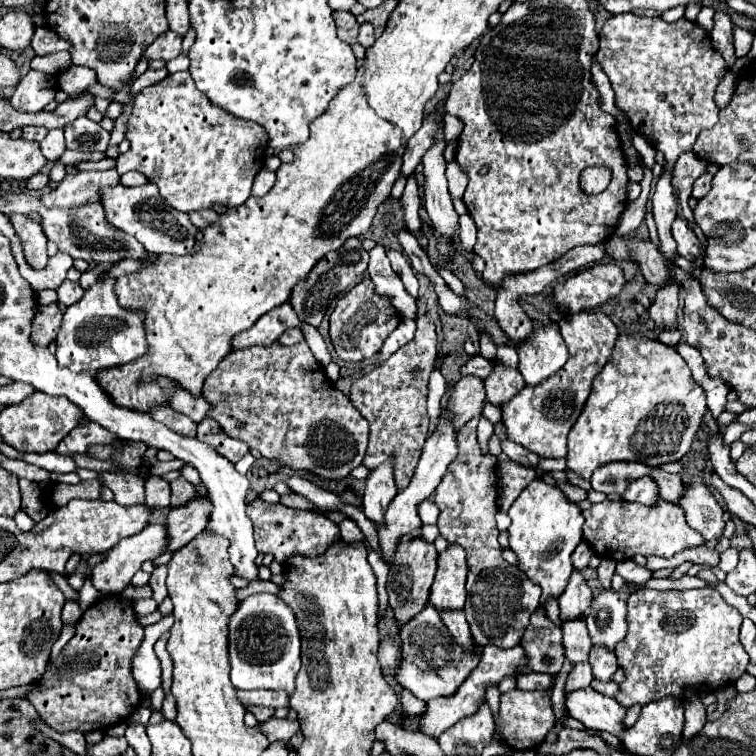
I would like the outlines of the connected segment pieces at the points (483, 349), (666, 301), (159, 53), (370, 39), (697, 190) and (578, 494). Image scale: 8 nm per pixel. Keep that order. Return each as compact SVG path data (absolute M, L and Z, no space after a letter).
M482 334L480 338L480 354L489 360L496 358L497 347L492 338L487 334Z
M675 282L659 288L655 302L649 308L649 318L663 330L677 328L677 310L679 310L679 288Z
M167 30L167 34L161 34L153 44L145 48L143 58L145 60L173 60L181 54L181 36L173 30Z
M361 24L359 28L359 36L357 36L357 42L365 48L369 48L373 42L375 42L375 36L373 36L373 26L369 24Z
M705 172L701 178L697 178L697 180L695 180L695 184L693 184L693 194L691 194L691 196L693 196L693 198L697 198L697 200L699 200L699 198L703 198L703 196L709 192L711 178L713 178L713 176L711 176L709 172Z
M559 483L558 486L565 492L569 500L579 502L587 499L587 492L579 487L573 486L568 483Z

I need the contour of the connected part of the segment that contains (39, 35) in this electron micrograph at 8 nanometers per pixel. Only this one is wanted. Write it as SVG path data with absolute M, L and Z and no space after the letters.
M47 26L45 28L37 28L35 36L31 40L31 48L35 50L35 54L49 54L49 52L57 52L57 50L69 50L71 42L65 42L63 38L57 38L57 34L53 34Z

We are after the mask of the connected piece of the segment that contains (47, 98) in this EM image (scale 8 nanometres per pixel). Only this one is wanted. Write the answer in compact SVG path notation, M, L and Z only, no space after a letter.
M29 70L27 76L15 88L11 96L11 106L21 112L41 112L49 102L55 100L57 82L53 74L45 74L39 70Z

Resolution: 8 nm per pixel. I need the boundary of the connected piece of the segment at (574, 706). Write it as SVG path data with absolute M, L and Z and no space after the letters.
M593 688L577 690L567 696L567 708L575 720L593 730L607 730L615 736L625 732L625 712L615 698L603 696Z

